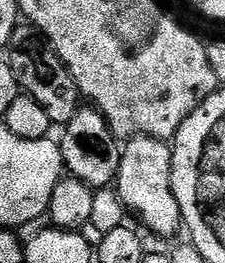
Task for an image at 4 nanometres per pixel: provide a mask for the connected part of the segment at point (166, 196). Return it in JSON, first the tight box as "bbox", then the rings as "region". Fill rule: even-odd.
{"bbox":[116,135,184,237],"region":[[[140,135],[125,144],[120,173],[116,180],[118,195],[128,210],[135,211],[142,218],[143,225],[148,229],[146,231],[155,236],[173,237],[184,227],[180,205],[174,196],[173,168],[174,153],[167,140]]]}

